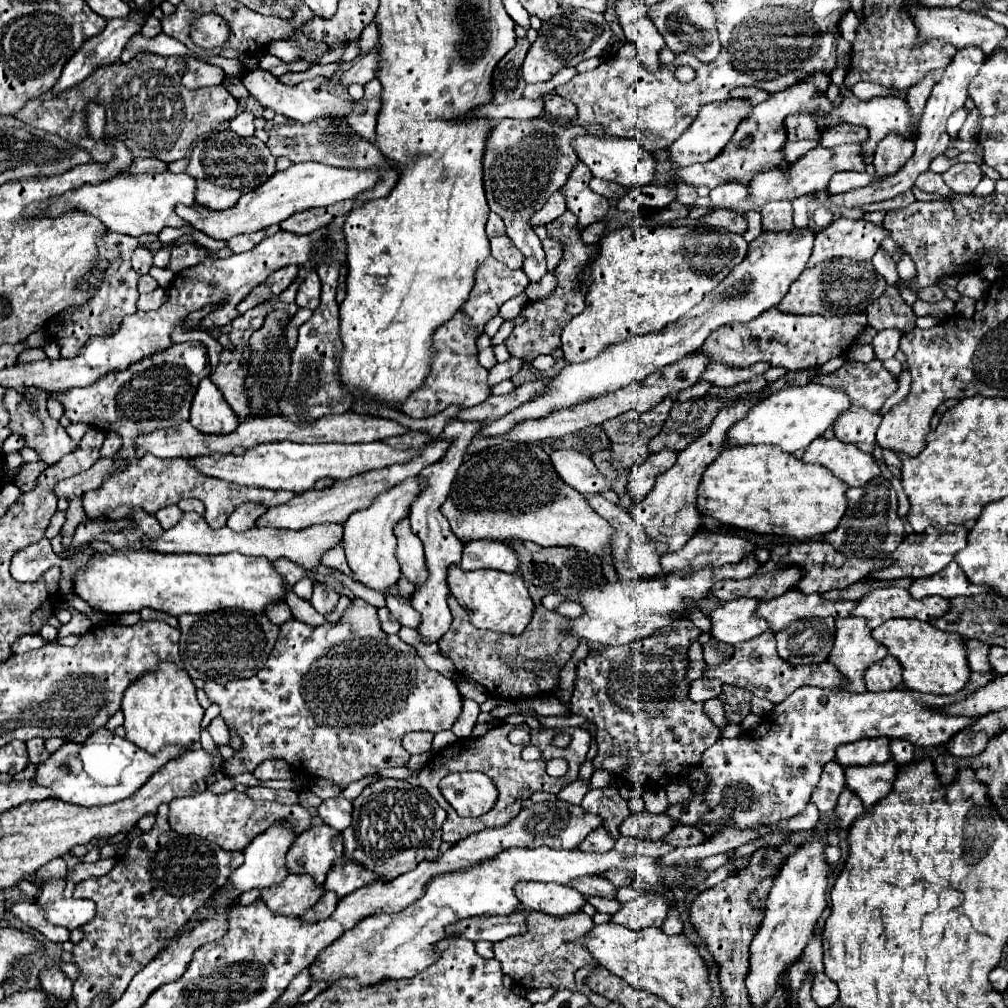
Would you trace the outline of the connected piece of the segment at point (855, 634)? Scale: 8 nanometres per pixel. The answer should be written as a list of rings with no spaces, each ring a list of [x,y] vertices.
[[[846,617],[846,619],[836,619],[836,639],[834,639],[834,647],[830,651],[830,655],[826,657],[826,661],[830,661],[846,679],[844,687],[850,693],[864,693],[864,671],[880,661],[882,657],[886,657],[886,647],[882,647],[878,641],[874,641],[870,637],[870,627],[866,625],[866,619],[860,617]]]

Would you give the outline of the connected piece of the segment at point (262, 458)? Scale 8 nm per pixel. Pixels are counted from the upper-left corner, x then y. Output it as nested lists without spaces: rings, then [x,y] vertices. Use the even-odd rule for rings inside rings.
[[[278,441],[278,443],[260,443],[254,449],[244,451],[242,455],[234,453],[214,453],[214,455],[200,455],[200,457],[186,457],[194,469],[208,477],[224,479],[238,485],[256,485],[266,489],[288,489],[294,493],[302,493],[314,489],[314,483],[324,477],[332,479],[348,479],[352,475],[390,467],[394,463],[406,463],[420,453],[420,447],[412,447],[406,451],[398,451],[382,441],[374,443],[322,443],[322,445],[304,445],[292,441]]]

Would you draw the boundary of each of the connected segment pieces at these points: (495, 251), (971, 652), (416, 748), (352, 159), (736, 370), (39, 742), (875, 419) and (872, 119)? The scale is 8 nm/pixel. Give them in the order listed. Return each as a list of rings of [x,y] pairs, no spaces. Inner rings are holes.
[[[502,235],[502,237],[494,237],[490,241],[492,245],[492,257],[506,263],[510,269],[520,269],[522,267],[522,253],[518,251],[518,247],[514,247],[514,243],[510,241],[510,237]]]
[[[964,639],[964,645],[966,645],[966,651],[968,651],[968,665],[972,671],[980,671],[980,673],[986,673],[990,671],[990,663],[988,663],[988,651],[990,651],[990,645],[978,641],[978,639]]]
[[[408,733],[404,739],[402,739],[402,745],[404,749],[410,753],[410,755],[416,755],[416,753],[426,753],[430,751],[432,747],[432,733]]]
[[[318,119],[314,123],[280,123],[270,129],[270,139],[266,143],[274,157],[284,155],[292,163],[300,161],[318,161],[332,167],[346,167],[346,169],[364,169],[378,167],[382,159],[376,157],[376,145],[366,143],[366,139],[358,139],[354,131],[350,131],[346,119]],[[292,137],[296,141],[294,147],[288,147],[284,141]]]
[[[712,363],[704,371],[702,379],[718,387],[732,387],[736,383],[750,381],[756,375],[762,375],[768,367],[770,367],[768,363],[756,363],[754,367],[726,367],[726,363]]]
[[[30,739],[28,743],[28,755],[30,755],[30,763],[42,763],[42,761],[46,761],[48,757],[50,757],[50,753],[44,749],[44,739]]]
[[[872,359],[870,363],[844,363],[838,371],[828,373],[828,375],[816,375],[816,379],[812,379],[810,383],[838,387],[840,391],[846,391],[850,395],[850,411],[846,411],[846,415],[842,415],[842,419],[838,419],[838,423],[834,423],[832,431],[834,431],[836,439],[854,443],[864,453],[872,455],[874,445],[876,445],[874,435],[882,421],[880,409],[882,409],[884,401],[896,391],[896,377],[890,371],[886,371],[878,359]]]
[[[846,91],[844,101],[834,107],[832,113],[844,123],[868,127],[874,143],[884,139],[890,131],[896,131],[902,137],[912,135],[912,113],[900,97],[870,97],[860,101],[852,91]]]

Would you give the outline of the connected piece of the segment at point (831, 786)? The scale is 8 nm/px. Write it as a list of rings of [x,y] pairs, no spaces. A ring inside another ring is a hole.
[[[836,761],[826,763],[820,783],[812,793],[812,803],[818,807],[820,813],[824,813],[824,815],[834,813],[836,803],[838,803],[838,795],[844,789],[842,775],[844,775],[844,767],[840,767]]]

